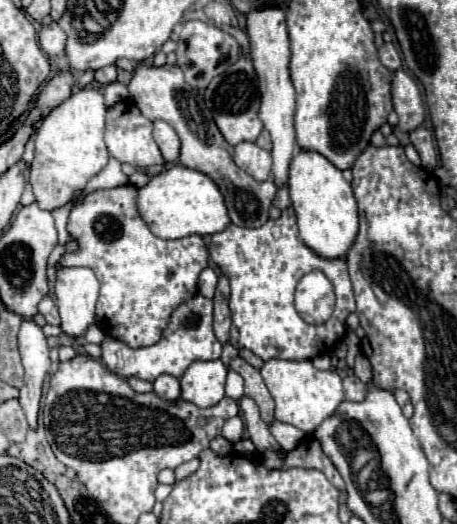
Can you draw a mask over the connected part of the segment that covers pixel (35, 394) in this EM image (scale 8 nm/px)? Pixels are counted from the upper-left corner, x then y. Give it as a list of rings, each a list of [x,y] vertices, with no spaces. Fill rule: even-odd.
[[[22,320],[20,334],[18,334],[18,348],[24,364],[24,386],[20,388],[20,404],[28,418],[28,424],[32,430],[36,430],[38,410],[40,410],[40,396],[42,396],[42,384],[50,370],[50,358],[48,358],[48,342],[40,326],[36,326],[34,320]]]

